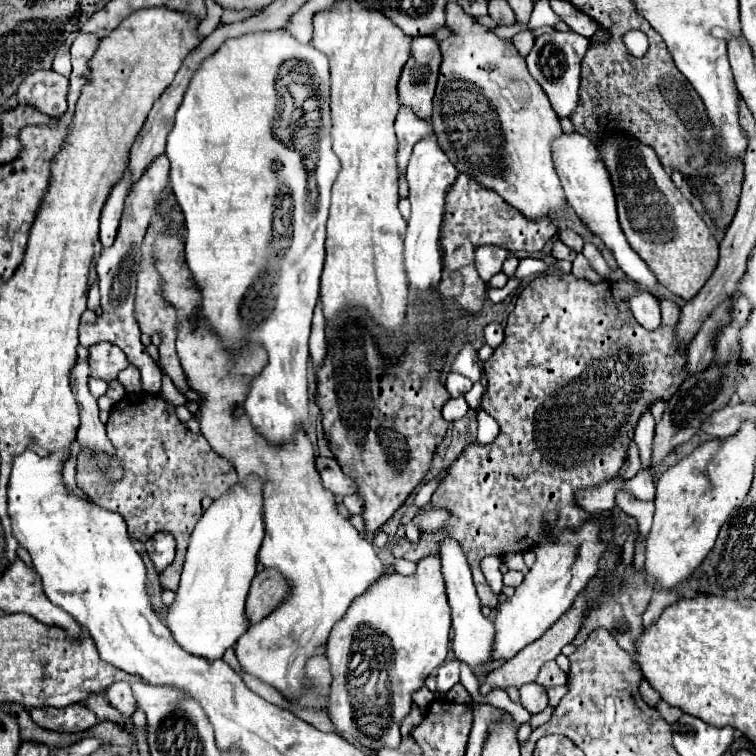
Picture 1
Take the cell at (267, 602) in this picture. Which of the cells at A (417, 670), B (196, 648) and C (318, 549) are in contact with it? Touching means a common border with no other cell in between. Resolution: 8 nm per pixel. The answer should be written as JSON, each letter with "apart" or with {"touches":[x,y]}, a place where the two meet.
{"A":"apart","B":{"touches":[246,598]},"C":{"touches":[283,599]}}

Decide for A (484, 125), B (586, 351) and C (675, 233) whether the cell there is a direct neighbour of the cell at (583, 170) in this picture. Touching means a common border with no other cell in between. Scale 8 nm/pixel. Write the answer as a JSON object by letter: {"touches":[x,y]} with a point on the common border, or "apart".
{"A":{"touches":[555,169]},"B":{"touches":[635,282]},"C":{"touches":[618,218]}}

